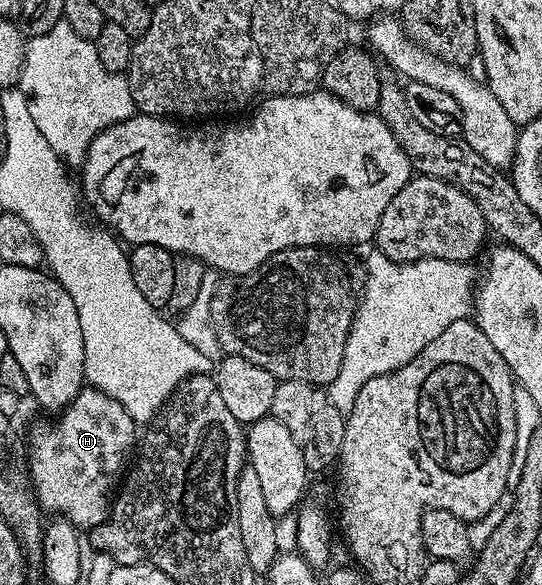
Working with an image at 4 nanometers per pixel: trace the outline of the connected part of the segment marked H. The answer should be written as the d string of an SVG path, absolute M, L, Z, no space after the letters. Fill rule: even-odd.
M91 387L82 388L55 419L57 421L53 425L34 426L32 434L26 437L26 445L30 450L32 485L36 489L41 510L53 509L53 514L72 522L77 530L91 531L108 518L118 482L126 469L124 460L127 459L128 452L130 457L138 441L138 422L128 414L126 407L122 407L122 403L118 403L101 389Z

